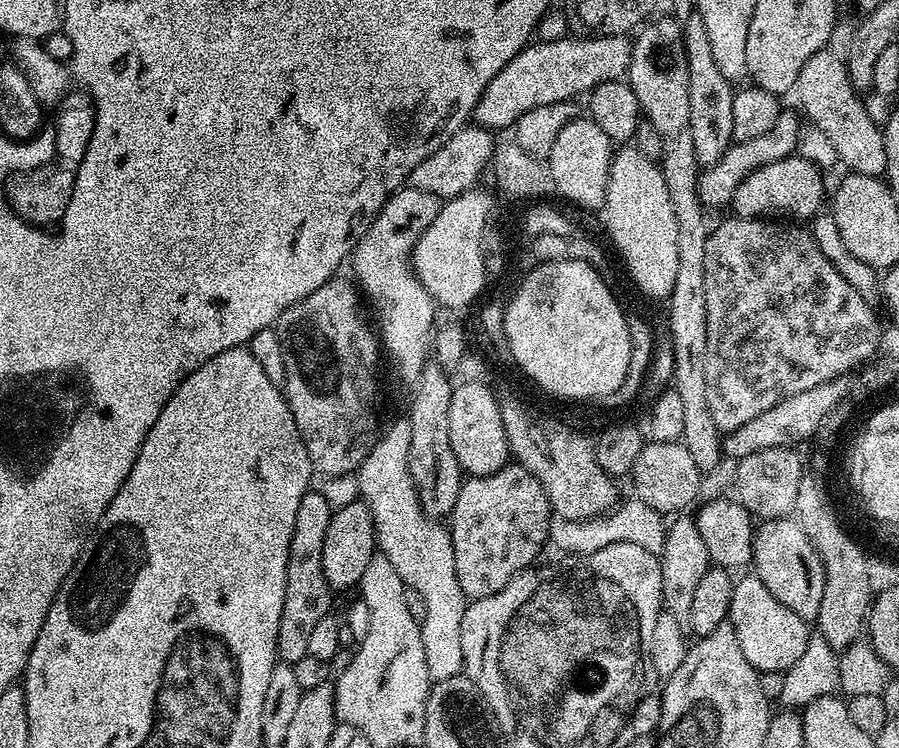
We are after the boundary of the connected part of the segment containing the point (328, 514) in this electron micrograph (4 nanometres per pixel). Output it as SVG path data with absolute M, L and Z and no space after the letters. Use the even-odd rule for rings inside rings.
M315 490L302 494L302 502L298 502L298 514L294 518L294 534L288 547L288 565L286 566L286 598L282 602L282 618L278 622L278 638L276 639L276 654L283 663L296 664L308 655L310 646L310 630L323 618L329 615L332 604L333 589L328 587L322 574L322 542L326 542L326 526L330 526L333 508Z

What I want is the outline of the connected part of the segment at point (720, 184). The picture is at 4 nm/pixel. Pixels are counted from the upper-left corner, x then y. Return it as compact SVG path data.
M782 110L778 114L778 119L774 121L774 127L765 130L759 138L749 138L747 142L729 144L718 162L707 165L701 171L700 182L696 185L696 194L700 198L701 205L708 210L711 208L727 209L734 198L734 190L738 190L738 186L750 173L770 162L778 162L782 158L793 155L800 147L802 133L800 120L802 124L802 116L799 111Z

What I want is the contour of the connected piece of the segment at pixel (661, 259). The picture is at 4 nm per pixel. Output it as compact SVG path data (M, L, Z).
M634 146L621 148L624 149L612 157L602 209L604 224L617 254L628 267L629 278L646 295L664 302L674 290L674 277L678 274L678 222L670 203L670 190L666 190L666 178L657 161L638 154Z

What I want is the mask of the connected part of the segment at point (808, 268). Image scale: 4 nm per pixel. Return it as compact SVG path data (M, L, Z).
M772 218L731 219L722 221L717 228L715 225L709 231L706 242L706 399L710 401L710 415L714 417L714 426L718 426L721 434L738 430L738 426L758 418L758 414L770 410L770 406L794 394L802 394L802 390L814 390L814 386L822 386L822 382L848 376L861 362L871 361L877 355L876 347L880 344L880 320L872 309L873 305L862 298L862 294L858 294L858 290L854 290L854 286L850 286L850 282L846 282L846 278L838 274L838 270L834 270L830 258L826 258L826 254L818 250L818 244L814 242L807 227L791 228L788 225L791 223L777 222Z

